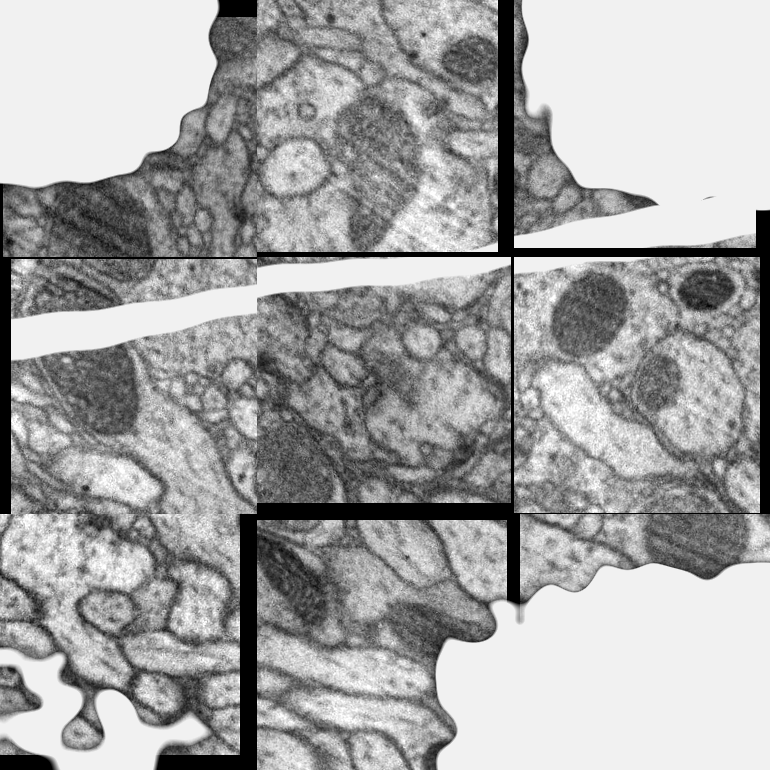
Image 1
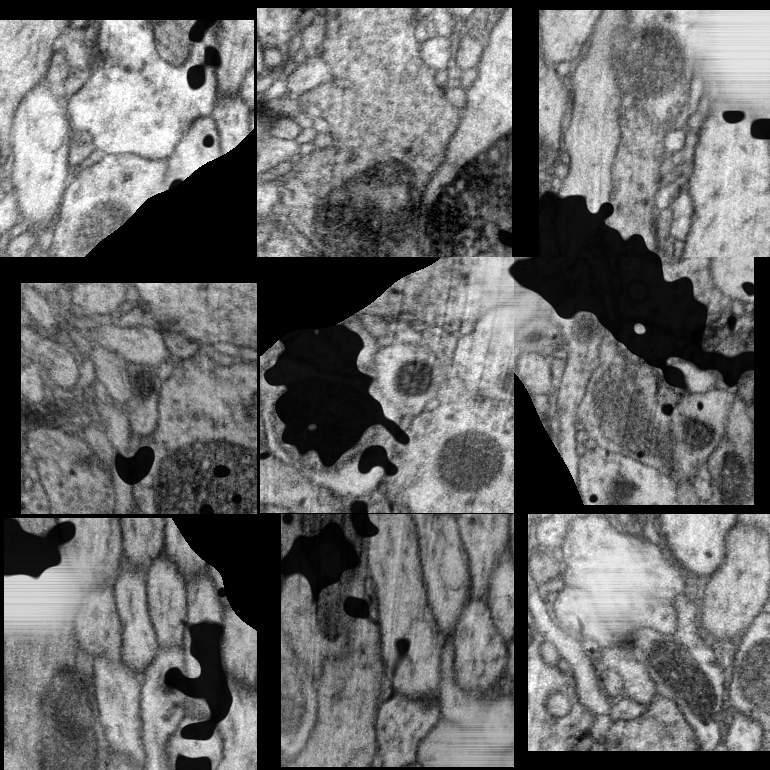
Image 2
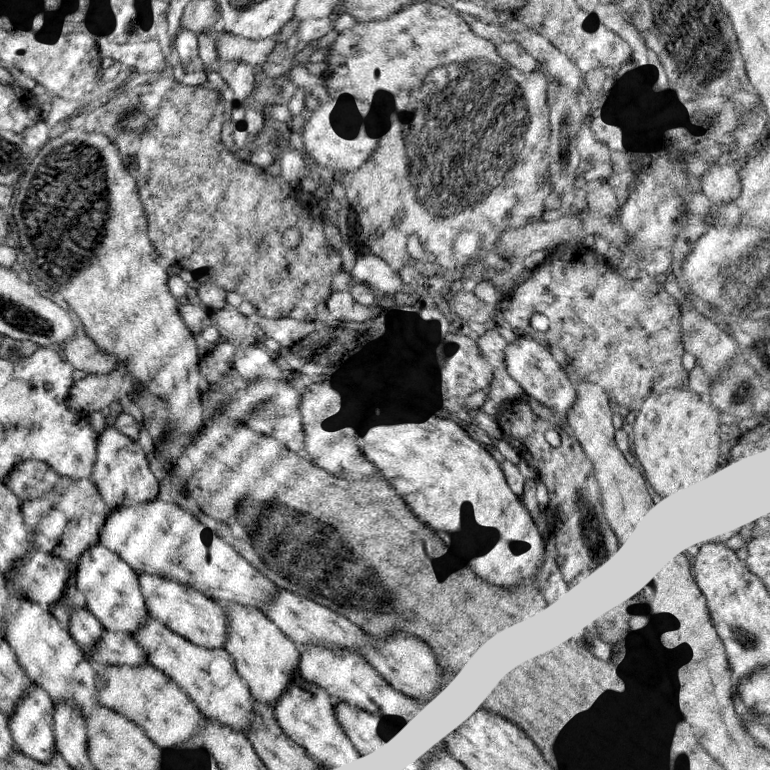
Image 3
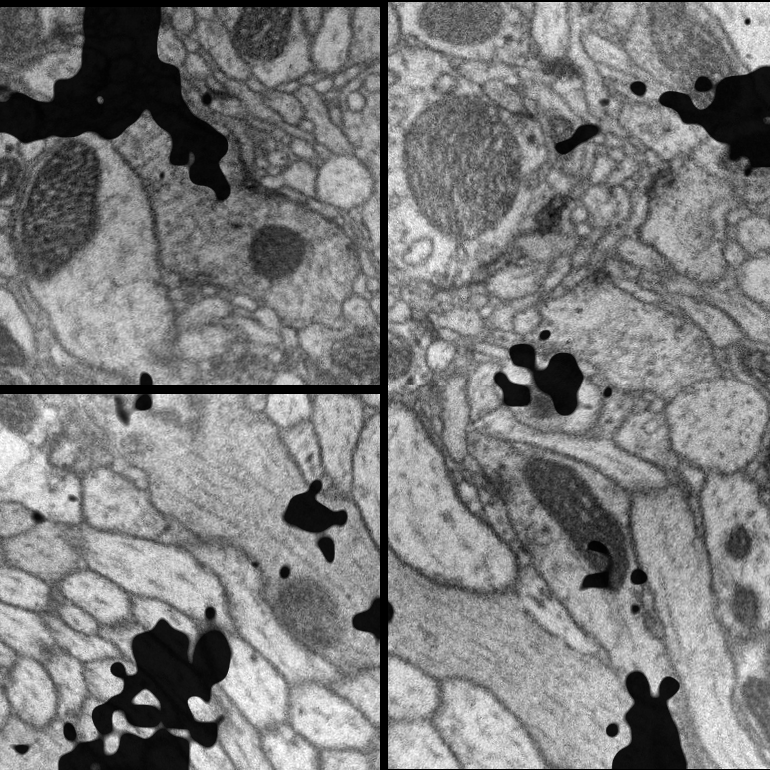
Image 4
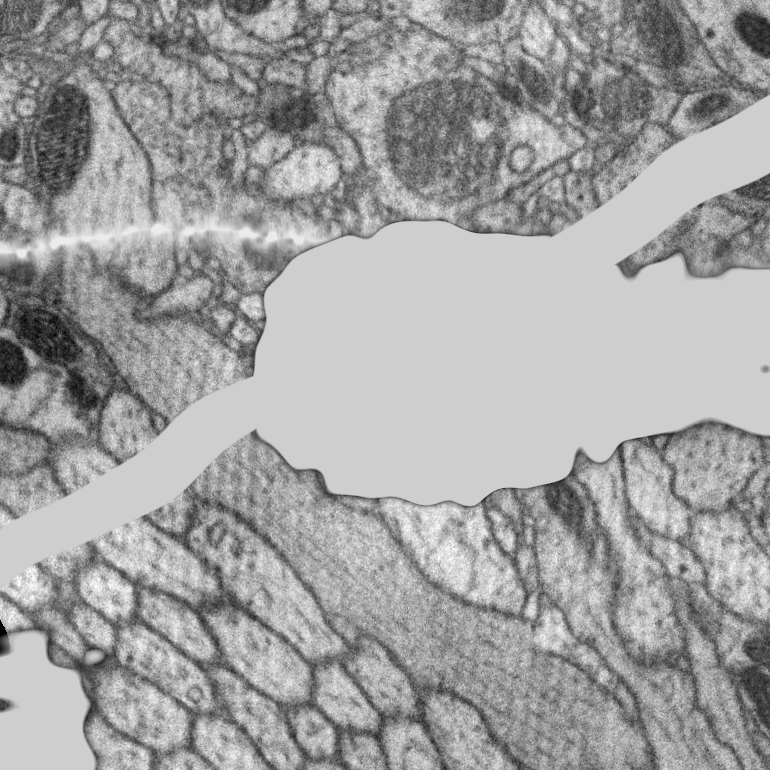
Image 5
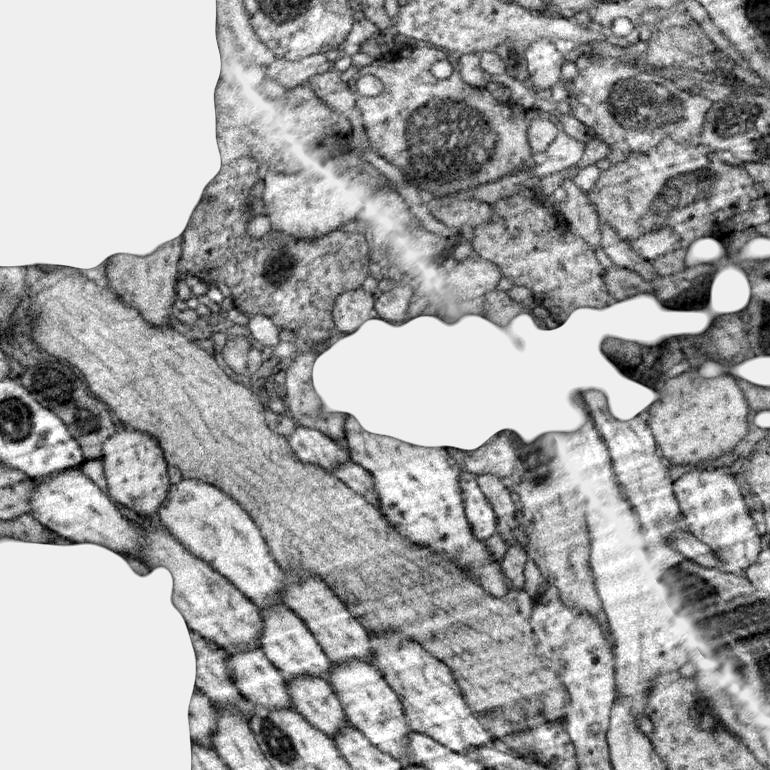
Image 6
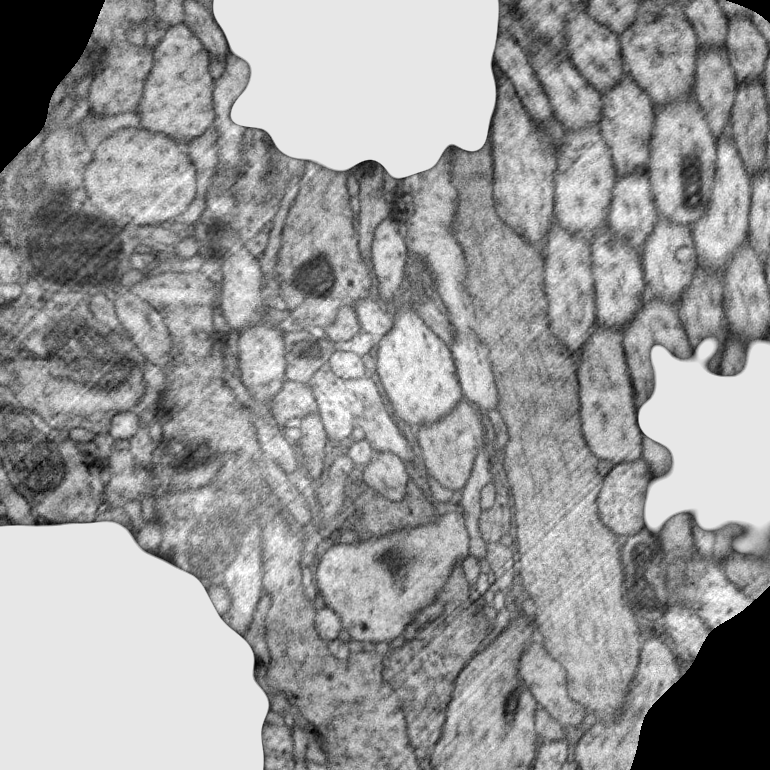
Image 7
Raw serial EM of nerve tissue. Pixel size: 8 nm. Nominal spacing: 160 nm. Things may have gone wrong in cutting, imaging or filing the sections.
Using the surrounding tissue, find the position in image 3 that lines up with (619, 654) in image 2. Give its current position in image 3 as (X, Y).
(378, 323)

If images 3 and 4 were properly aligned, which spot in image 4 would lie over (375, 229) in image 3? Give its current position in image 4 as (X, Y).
(394, 252)

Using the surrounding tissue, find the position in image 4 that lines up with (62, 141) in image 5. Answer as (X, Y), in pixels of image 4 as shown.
(58, 182)

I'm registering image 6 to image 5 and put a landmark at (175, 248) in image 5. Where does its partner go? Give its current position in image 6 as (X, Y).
(184, 292)

